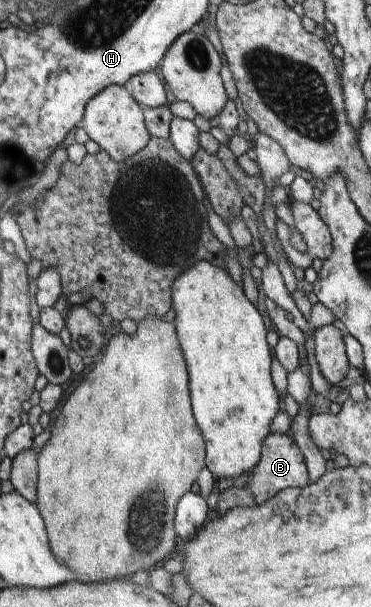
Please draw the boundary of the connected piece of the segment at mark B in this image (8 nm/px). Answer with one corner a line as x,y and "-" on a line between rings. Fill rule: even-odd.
268,434
261,447
260,461
247,474
249,475
247,487
251,491
254,501
256,501
255,505
266,503
270,497
274,497
283,489
295,487
302,489
309,484
309,473
306,465
304,465
304,456
287,434

